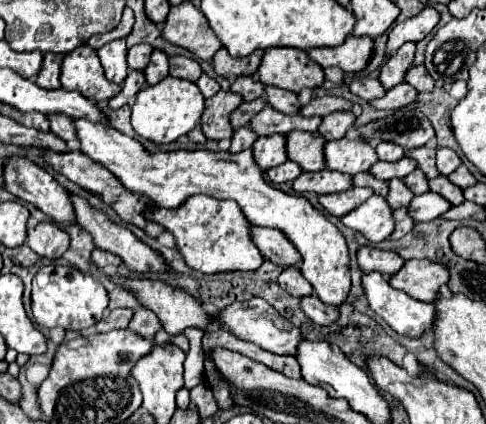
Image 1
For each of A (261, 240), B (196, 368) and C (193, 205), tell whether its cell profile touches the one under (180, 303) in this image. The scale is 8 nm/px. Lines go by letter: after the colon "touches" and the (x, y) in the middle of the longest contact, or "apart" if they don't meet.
A: apart
B: touches (192, 326)
C: apart

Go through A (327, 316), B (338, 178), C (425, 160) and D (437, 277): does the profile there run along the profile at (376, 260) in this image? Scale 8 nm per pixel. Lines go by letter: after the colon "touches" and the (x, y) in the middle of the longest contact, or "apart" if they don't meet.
A: apart
B: apart
C: apart
D: touches (397, 270)

